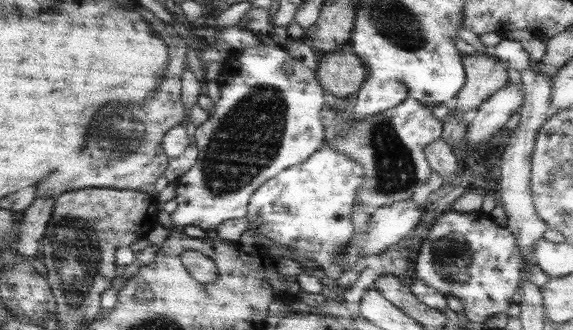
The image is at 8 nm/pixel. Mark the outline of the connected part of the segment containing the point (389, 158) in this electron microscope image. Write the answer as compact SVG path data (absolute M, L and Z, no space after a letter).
M412 98L359 122L349 118L348 104L331 103L331 108L333 127L324 130L325 143L336 149L340 156L353 159L363 170L361 183L355 191L357 207L377 209L409 200L431 172L422 150L440 139L443 120L437 121L429 108Z

